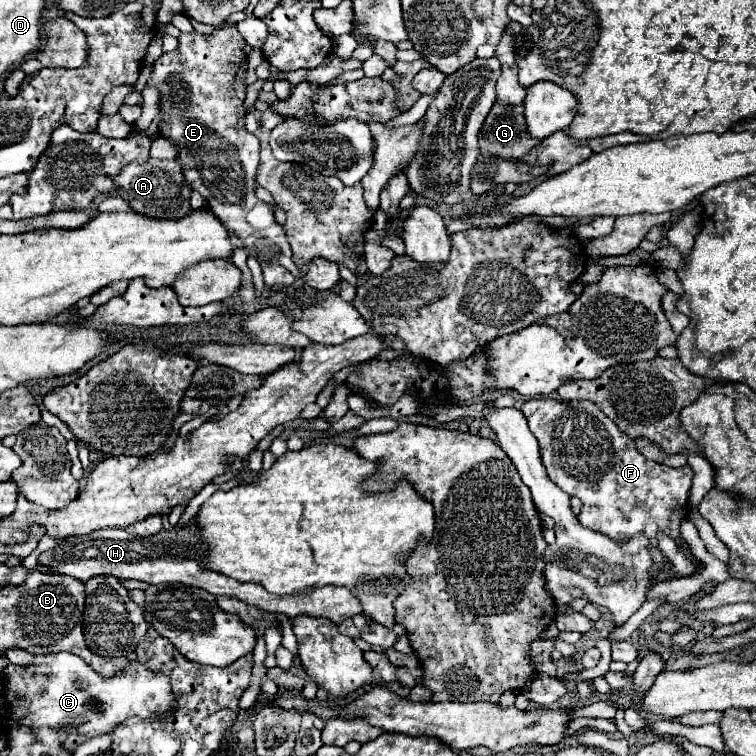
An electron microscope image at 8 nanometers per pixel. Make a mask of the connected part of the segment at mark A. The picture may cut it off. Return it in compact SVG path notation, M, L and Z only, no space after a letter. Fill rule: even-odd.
M149 158L143 166L129 164L115 180L117 188L123 190L121 198L125 198L133 210L145 214L145 216L157 216L157 218L181 218L185 212L189 212L189 196L191 190L185 184L181 176L181 164L177 160L165 162L165 160L153 160Z

